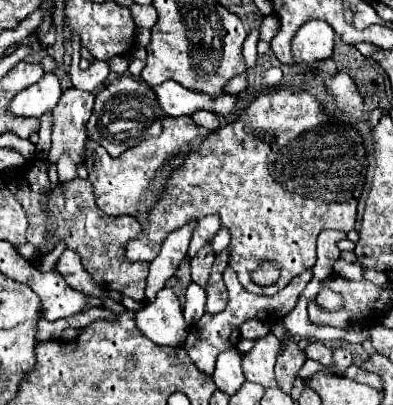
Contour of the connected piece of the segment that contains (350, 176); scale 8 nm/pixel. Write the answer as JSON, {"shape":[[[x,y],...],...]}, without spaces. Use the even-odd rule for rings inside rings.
{"shape":[[[280,89],[280,91],[274,91],[274,93],[262,93],[262,95],[258,95],[246,109],[242,109],[242,111],[236,115],[234,121],[230,121],[228,125],[220,127],[218,131],[206,135],[206,137],[202,139],[200,145],[192,147],[192,149],[186,153],[184,163],[182,163],[178,169],[174,169],[172,175],[168,177],[168,181],[166,181],[166,185],[164,185],[162,197],[160,197],[160,199],[152,205],[152,209],[148,211],[148,225],[142,227],[142,233],[138,235],[138,239],[130,239],[130,241],[128,241],[128,247],[124,249],[124,255],[126,255],[126,259],[128,259],[130,263],[134,263],[134,261],[152,261],[152,259],[158,255],[158,251],[160,251],[160,247],[162,247],[162,241],[168,237],[168,233],[180,229],[180,227],[182,227],[184,223],[188,223],[188,221],[198,221],[198,219],[202,219],[204,215],[210,215],[210,213],[216,211],[218,217],[220,217],[222,227],[226,227],[226,229],[230,231],[230,237],[232,237],[232,239],[230,239],[230,245],[228,245],[228,251],[230,251],[228,265],[238,273],[238,279],[240,279],[242,287],[244,287],[246,291],[250,291],[250,293],[254,293],[254,295],[274,295],[274,293],[278,293],[280,289],[284,289],[296,275],[300,275],[302,271],[314,267],[314,263],[316,263],[316,239],[318,239],[318,235],[320,235],[324,229],[338,229],[338,231],[346,231],[346,233],[348,233],[350,229],[354,229],[354,223],[356,223],[356,205],[358,205],[360,193],[362,193],[362,189],[364,189],[366,169],[368,169],[368,161],[366,161],[366,149],[364,149],[364,141],[362,141],[360,133],[358,133],[352,125],[328,117],[328,115],[324,113],[324,109],[322,109],[322,103],[320,103],[312,93],[308,93],[308,91],[296,91],[296,93],[292,93],[292,91],[288,91],[288,89]],[[254,131],[272,133],[276,139],[274,139],[272,143],[266,143],[266,141],[262,141]],[[262,261],[276,261],[276,263],[280,265],[280,279],[278,279],[276,285],[260,287],[260,285],[252,283],[250,273],[252,273]]]}

